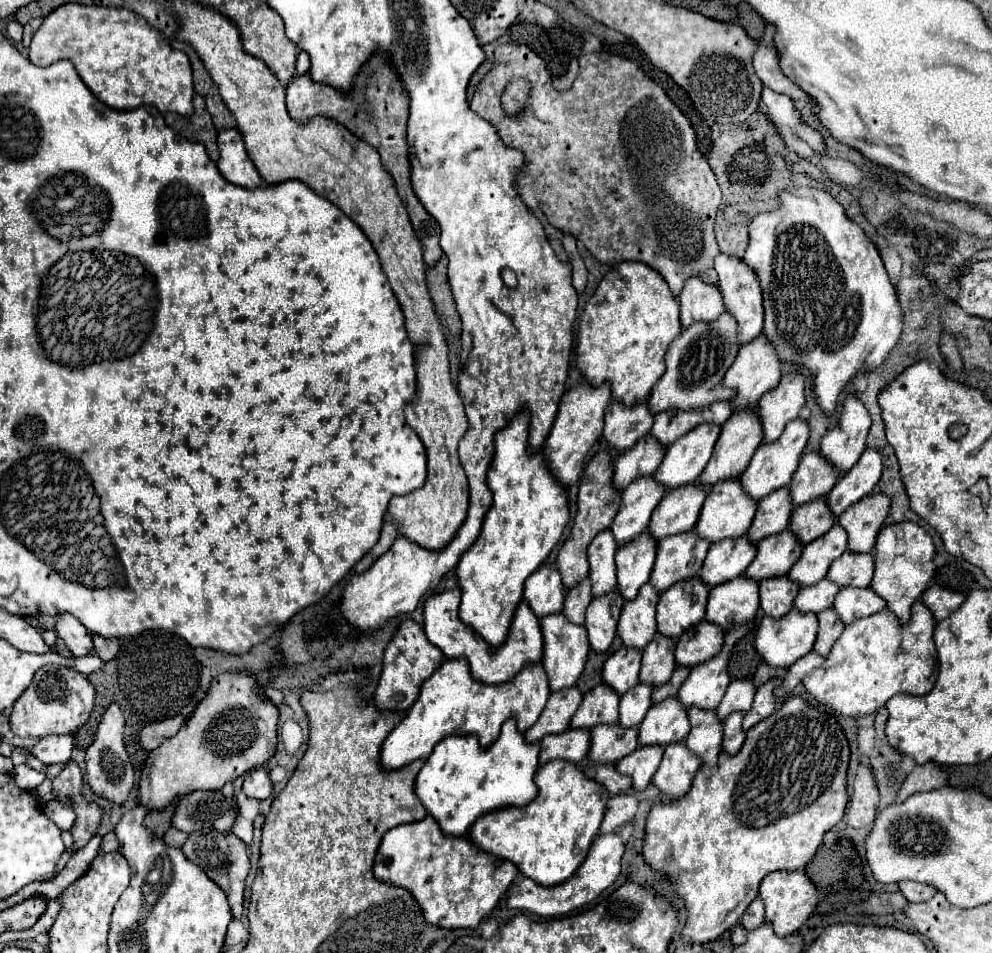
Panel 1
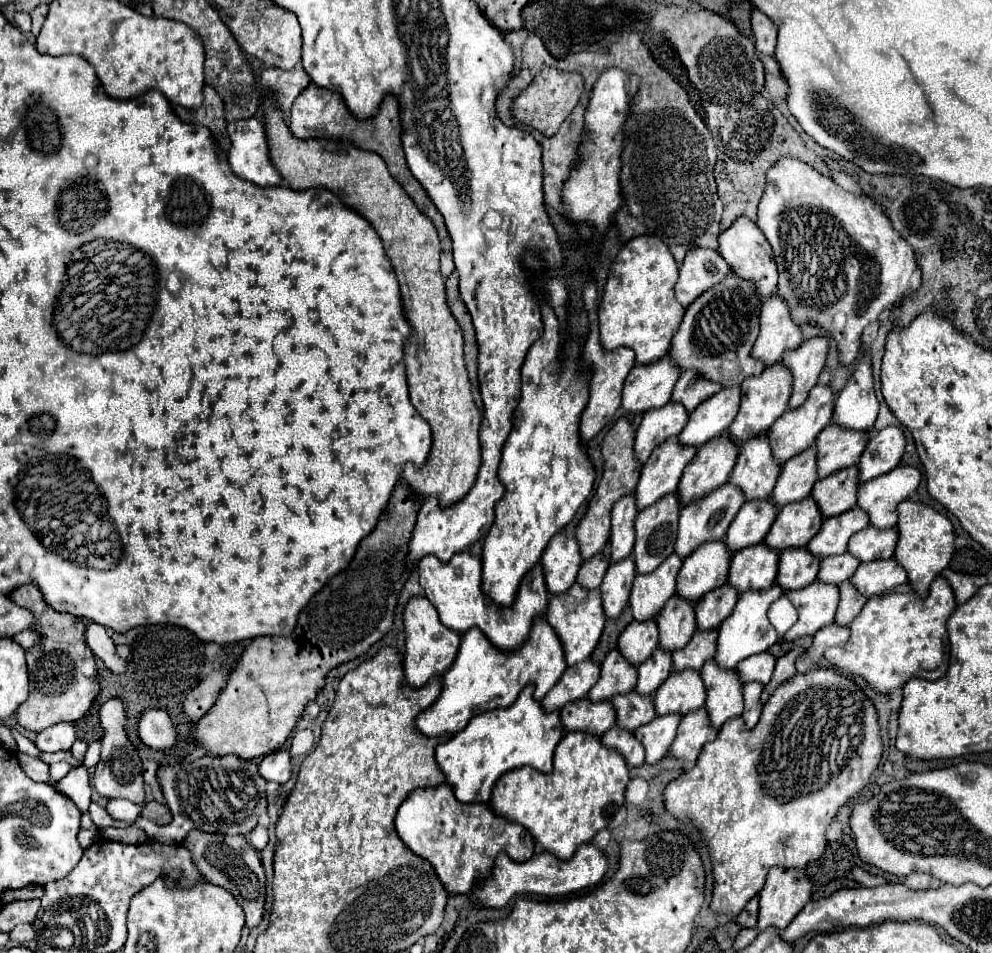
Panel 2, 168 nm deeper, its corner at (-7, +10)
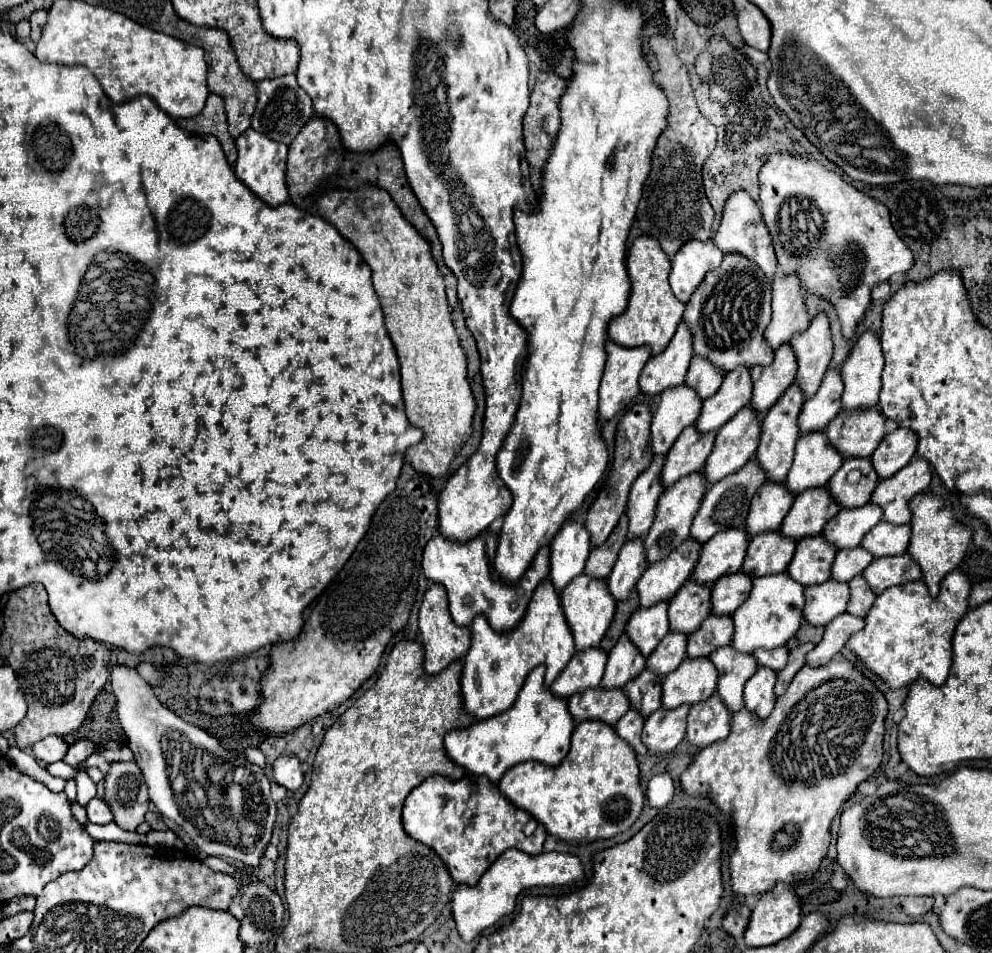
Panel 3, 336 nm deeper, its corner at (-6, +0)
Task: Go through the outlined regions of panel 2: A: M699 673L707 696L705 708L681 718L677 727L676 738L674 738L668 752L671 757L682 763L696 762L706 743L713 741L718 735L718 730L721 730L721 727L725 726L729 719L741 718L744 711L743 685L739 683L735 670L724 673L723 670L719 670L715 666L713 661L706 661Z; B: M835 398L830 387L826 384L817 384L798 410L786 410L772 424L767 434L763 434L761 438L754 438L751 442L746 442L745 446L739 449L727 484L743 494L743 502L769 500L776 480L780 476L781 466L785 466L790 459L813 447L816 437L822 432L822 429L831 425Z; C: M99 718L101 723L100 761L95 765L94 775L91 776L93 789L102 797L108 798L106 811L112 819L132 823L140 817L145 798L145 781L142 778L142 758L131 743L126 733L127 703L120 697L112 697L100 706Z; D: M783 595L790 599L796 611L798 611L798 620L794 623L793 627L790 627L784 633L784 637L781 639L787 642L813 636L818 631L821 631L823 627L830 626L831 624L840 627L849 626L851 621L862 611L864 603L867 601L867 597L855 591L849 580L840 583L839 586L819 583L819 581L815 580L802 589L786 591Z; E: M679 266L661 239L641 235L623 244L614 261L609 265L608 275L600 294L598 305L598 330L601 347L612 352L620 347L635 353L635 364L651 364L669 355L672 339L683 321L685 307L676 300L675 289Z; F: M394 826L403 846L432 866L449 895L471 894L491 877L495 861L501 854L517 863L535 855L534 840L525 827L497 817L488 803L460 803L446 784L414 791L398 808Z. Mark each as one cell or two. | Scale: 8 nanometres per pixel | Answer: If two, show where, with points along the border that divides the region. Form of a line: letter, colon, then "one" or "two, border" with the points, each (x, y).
A: two, border (705, 708), (709, 724), (717, 732)
B: two, border (767, 434), (766, 441), (769, 444), (772, 460), (780, 466)
C: two, border (110, 800), (118, 798), (143, 804)
D: two, border (838, 586), (838, 601), (833, 619), (834, 623)
E: one
F: one

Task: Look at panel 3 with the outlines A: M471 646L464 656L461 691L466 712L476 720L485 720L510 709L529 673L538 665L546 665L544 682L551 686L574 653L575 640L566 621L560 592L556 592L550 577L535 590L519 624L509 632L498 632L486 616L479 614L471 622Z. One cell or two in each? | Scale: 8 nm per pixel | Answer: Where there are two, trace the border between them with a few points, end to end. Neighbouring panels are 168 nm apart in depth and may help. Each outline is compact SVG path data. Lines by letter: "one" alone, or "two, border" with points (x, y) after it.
A: one

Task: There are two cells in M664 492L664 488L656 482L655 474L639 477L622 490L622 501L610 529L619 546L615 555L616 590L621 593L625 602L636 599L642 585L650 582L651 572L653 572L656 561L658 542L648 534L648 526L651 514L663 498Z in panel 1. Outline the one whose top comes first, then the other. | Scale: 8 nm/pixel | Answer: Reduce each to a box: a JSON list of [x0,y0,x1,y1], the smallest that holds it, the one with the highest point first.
[[610,474,664,547],[615,530,658,602]]

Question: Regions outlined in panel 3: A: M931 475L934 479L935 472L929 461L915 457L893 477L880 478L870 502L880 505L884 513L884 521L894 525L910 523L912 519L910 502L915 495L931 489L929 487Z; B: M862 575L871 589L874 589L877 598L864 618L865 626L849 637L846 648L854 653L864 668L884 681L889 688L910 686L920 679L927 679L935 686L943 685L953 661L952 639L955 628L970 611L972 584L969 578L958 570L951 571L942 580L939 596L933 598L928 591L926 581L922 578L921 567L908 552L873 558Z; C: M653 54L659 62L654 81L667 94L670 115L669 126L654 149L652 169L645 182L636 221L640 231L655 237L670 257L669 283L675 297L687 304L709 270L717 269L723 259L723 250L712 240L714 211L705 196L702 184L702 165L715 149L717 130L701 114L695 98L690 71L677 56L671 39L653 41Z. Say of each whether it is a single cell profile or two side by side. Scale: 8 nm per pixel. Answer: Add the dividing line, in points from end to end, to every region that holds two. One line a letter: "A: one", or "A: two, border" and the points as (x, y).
A: one
B: two, border (922, 578), (917, 578), (905, 584), (889, 586), (877, 595)
C: two, border (711, 240), (689, 239), (672, 255), (672, 258)

